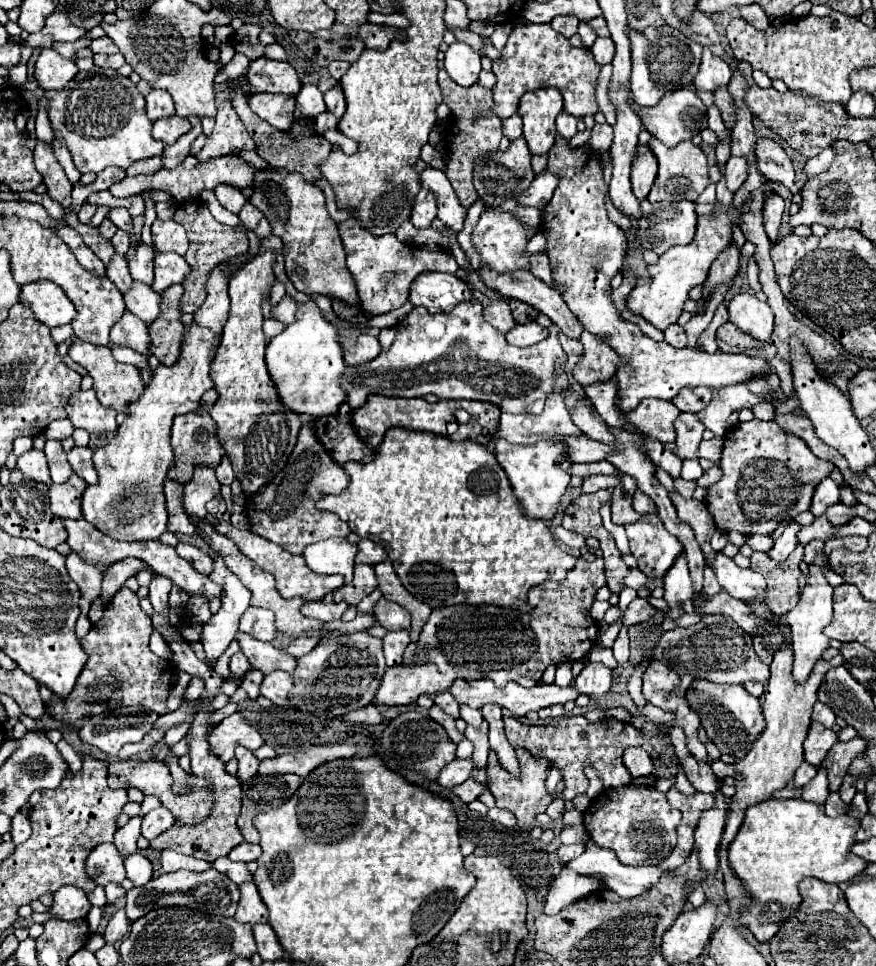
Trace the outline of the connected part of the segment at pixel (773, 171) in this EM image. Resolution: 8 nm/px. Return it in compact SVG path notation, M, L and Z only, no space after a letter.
M757 138L755 142L755 166L767 176L767 180L779 182L795 192L795 172L783 146L771 138Z

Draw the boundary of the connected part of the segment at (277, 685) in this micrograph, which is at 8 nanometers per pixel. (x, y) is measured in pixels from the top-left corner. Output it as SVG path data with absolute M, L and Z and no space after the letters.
M271 672L265 676L263 684L261 684L261 694L265 698L269 698L273 704L283 706L289 702L289 692L293 688L293 676L287 672Z

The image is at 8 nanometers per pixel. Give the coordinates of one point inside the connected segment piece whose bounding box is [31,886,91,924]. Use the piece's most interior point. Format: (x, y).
(69, 903)

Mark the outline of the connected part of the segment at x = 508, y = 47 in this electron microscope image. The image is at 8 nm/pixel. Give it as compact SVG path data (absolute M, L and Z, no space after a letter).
M549 24L515 26L503 48L503 58L493 62L493 74L497 76L497 84L493 86L493 110L501 120L517 112L519 100L525 92L547 86L553 86L563 94L567 114L583 118L587 114L597 112L595 84L599 66L593 60L593 54L587 48L571 46L569 40L563 34L555 32Z

